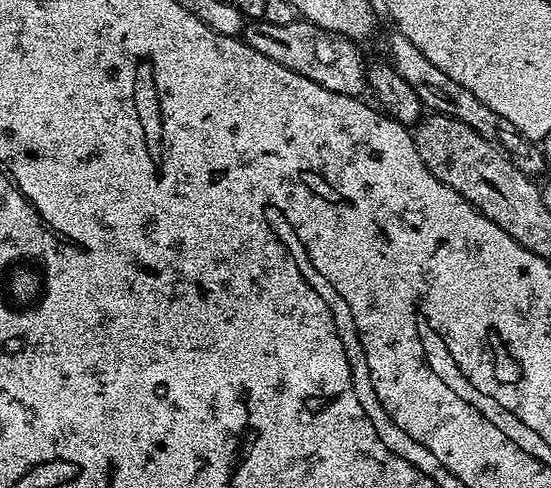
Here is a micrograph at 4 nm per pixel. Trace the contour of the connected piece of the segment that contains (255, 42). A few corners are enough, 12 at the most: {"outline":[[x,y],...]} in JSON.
{"outline":[[255,19],[241,40],[273,63],[362,98],[368,62],[311,21]]}

